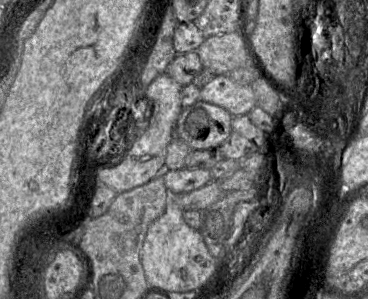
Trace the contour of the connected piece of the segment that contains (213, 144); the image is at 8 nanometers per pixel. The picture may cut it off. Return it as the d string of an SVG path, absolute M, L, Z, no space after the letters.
M198 100L180 113L177 134L192 150L217 148L229 137L232 118L226 109Z

